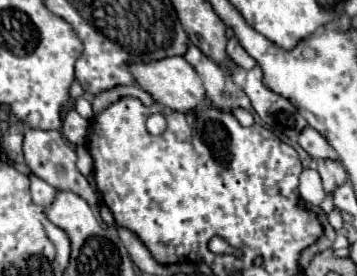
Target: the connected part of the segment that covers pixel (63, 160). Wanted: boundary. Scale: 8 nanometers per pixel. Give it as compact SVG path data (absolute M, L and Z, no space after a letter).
M26 127L26 131L24 131L24 157L26 157L26 165L32 169L32 173L36 177L44 179L54 189L70 189L70 191L78 193L80 197L84 197L90 203L94 213L98 213L100 199L94 193L94 189L90 187L90 183L86 181L86 177L76 171L76 153L70 145L66 145L60 131L42 131L42 129Z

